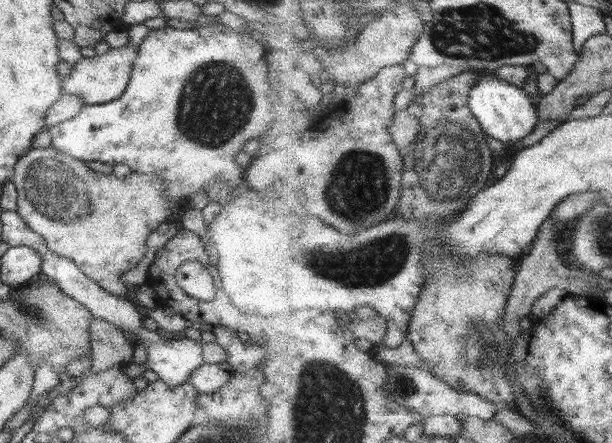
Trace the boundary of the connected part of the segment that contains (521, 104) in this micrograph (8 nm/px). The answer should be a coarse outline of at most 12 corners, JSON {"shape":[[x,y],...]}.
{"shape":[[479,75],[469,102],[487,135],[509,147],[540,121],[526,91]]}

